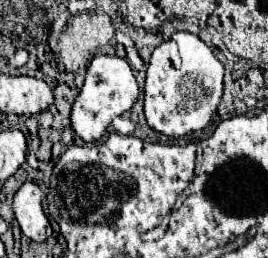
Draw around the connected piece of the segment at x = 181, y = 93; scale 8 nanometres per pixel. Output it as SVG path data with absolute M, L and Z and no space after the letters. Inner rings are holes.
M178 31L152 51L144 85L144 115L148 125L168 137L182 137L208 125L222 97L224 65L200 37Z

